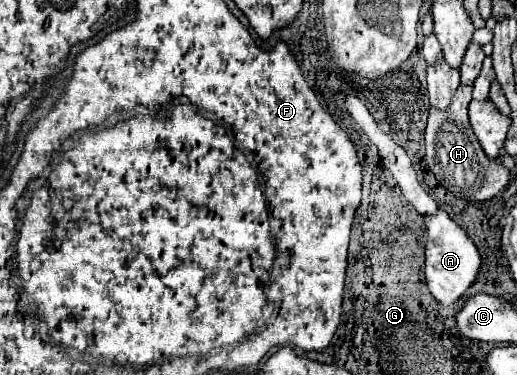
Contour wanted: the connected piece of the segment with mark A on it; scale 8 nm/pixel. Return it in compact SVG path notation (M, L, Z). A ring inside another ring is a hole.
M439 208L437 214L423 216L427 226L427 242L425 242L425 280L435 296L435 300L443 306L451 306L457 298L467 296L467 288L477 280L477 272L481 266L481 256L473 244L473 240L465 234L465 230L449 218L449 214Z

